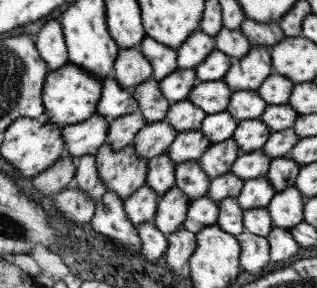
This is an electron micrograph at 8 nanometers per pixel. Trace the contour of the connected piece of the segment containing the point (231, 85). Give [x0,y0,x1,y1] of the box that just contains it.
[223,45,272,92]

